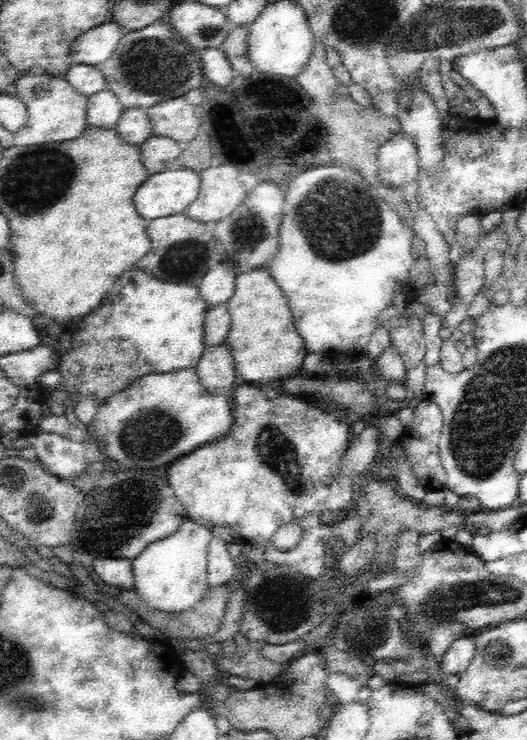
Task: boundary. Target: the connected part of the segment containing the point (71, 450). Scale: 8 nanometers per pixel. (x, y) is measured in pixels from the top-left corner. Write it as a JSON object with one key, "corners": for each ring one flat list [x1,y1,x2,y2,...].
{"corners":[[54,432,29,433,37,460,54,476,76,478,89,464,82,442]]}

